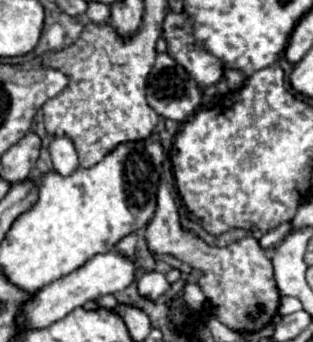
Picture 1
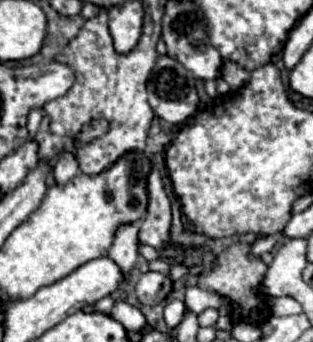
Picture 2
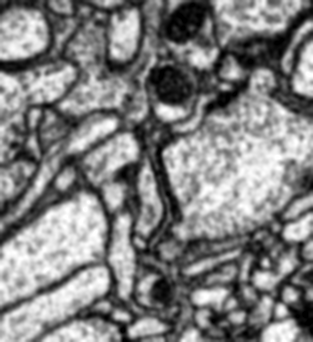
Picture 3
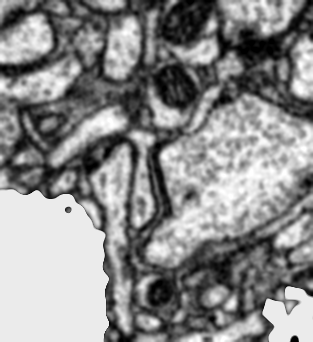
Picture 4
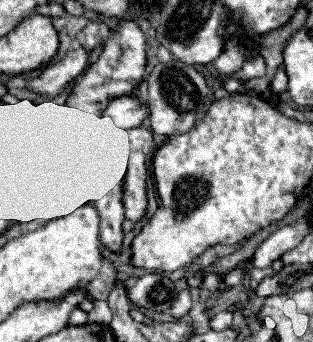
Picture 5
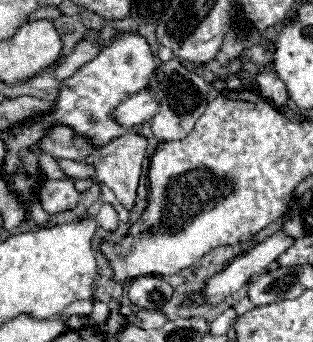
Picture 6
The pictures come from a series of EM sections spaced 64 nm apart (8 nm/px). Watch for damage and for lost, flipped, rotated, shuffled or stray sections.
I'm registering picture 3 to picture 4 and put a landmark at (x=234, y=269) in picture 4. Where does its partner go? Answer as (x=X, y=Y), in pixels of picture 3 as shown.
(x=234, y=269)

